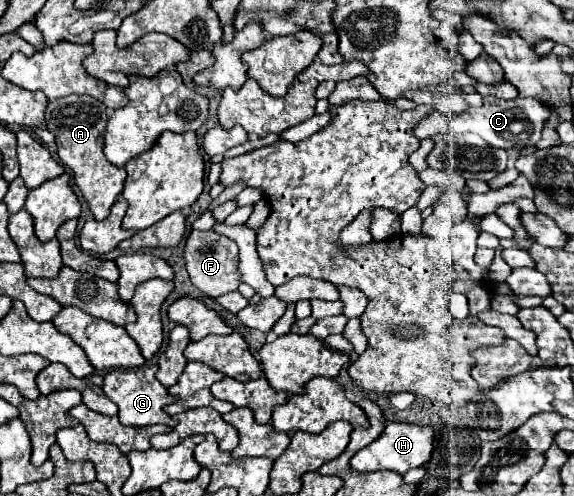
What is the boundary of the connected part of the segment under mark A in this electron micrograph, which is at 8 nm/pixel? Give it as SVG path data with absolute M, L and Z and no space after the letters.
M67 95L61 99L49 101L45 111L45 121L49 131L55 135L57 155L61 163L73 173L73 181L79 187L95 219L103 221L125 183L125 169L115 167L103 155L107 107L101 101L87 95Z

